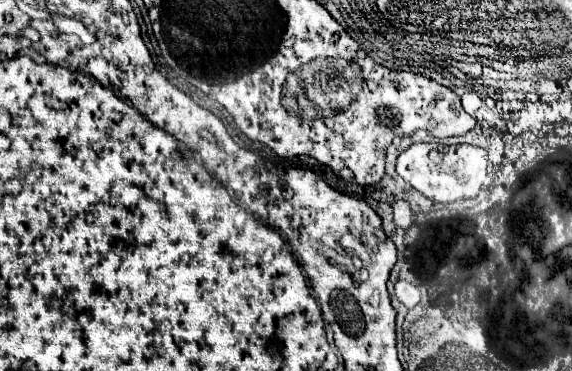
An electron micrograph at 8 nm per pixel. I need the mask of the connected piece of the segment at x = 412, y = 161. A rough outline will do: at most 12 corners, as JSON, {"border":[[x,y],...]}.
{"border":[[414,143],[396,171],[428,199],[474,191],[486,179],[482,147]]}

